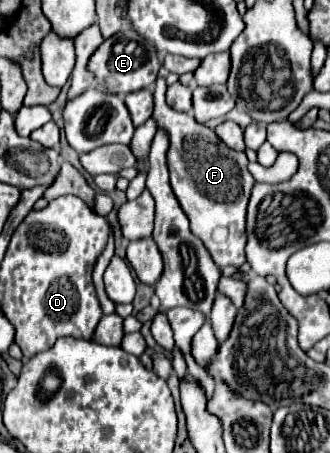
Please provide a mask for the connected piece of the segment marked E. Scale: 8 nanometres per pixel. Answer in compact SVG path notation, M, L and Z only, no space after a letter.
M124 27L120 33L106 39L96 49L96 53L90 57L90 63L88 63L88 71L92 71L96 75L96 81L104 83L110 93L120 95L120 97L128 95L132 91L140 91L140 89L154 85L154 81L158 79L160 67L162 67L162 63L158 59L156 47L150 41L142 39L130 27Z

